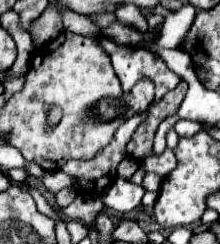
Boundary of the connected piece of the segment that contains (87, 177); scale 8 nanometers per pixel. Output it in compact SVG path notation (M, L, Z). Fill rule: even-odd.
M146 113L136 115L128 121L124 121L118 129L116 135L112 137L112 143L96 153L92 159L70 159L62 171L68 175L74 175L80 181L80 193L82 187L86 191L92 191L94 195L100 195L116 177L116 167L118 163L126 157L126 143L130 141L130 135L136 131L136 127L146 119Z

